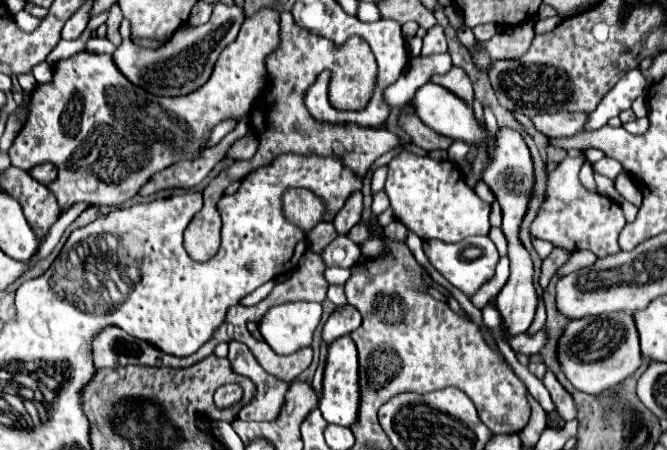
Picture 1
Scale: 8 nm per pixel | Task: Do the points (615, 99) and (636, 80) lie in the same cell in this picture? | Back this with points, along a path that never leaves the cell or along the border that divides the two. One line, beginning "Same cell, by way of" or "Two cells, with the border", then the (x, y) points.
Same cell, by way of (623, 88)

